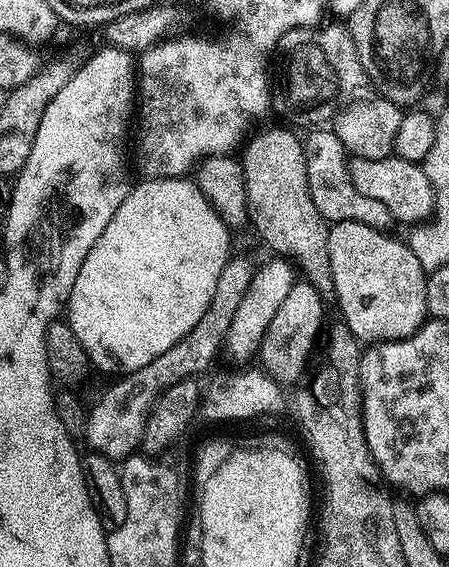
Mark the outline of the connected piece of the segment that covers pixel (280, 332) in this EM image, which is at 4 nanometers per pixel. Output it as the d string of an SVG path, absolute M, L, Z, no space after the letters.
M294 281L291 292L287 292L279 312L267 324L267 332L261 341L259 362L266 374L278 383L297 382L305 370L305 330L317 330L325 322L326 299L310 282Z

